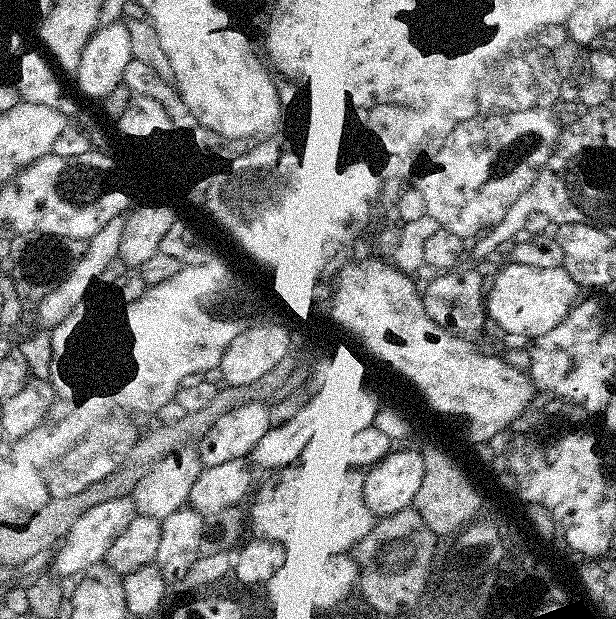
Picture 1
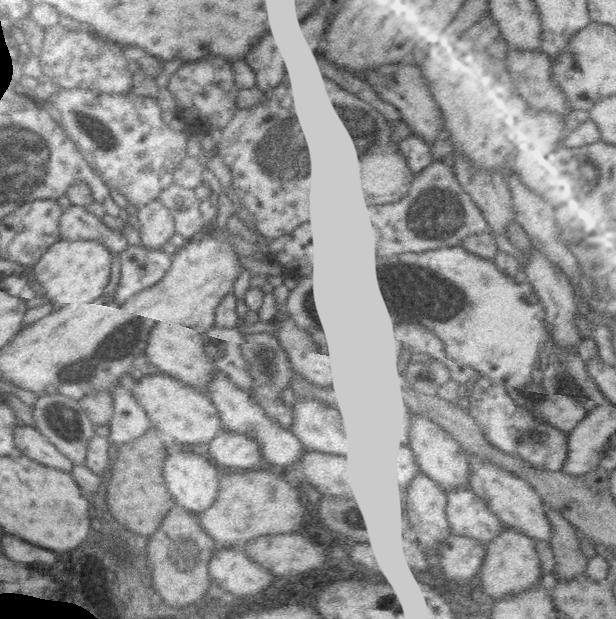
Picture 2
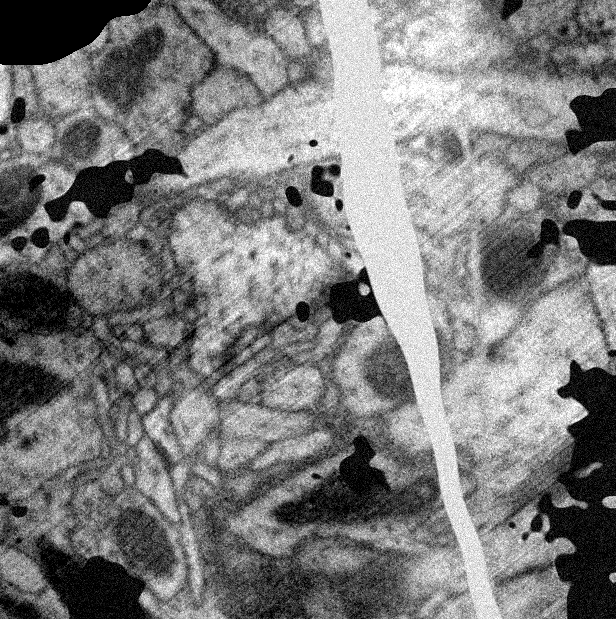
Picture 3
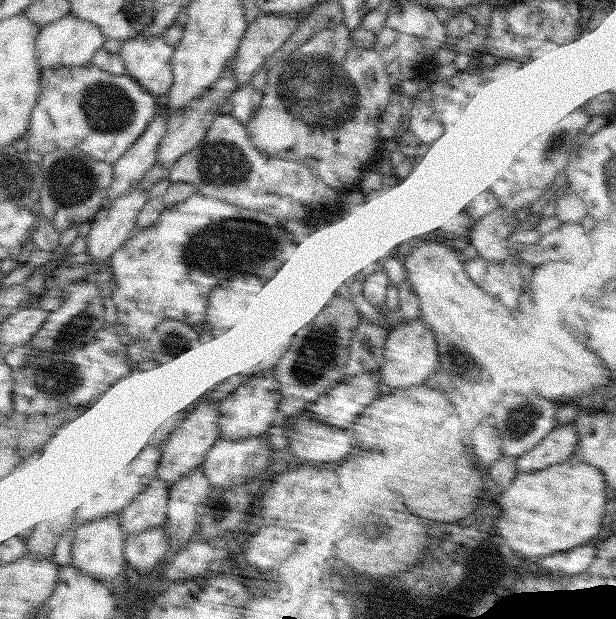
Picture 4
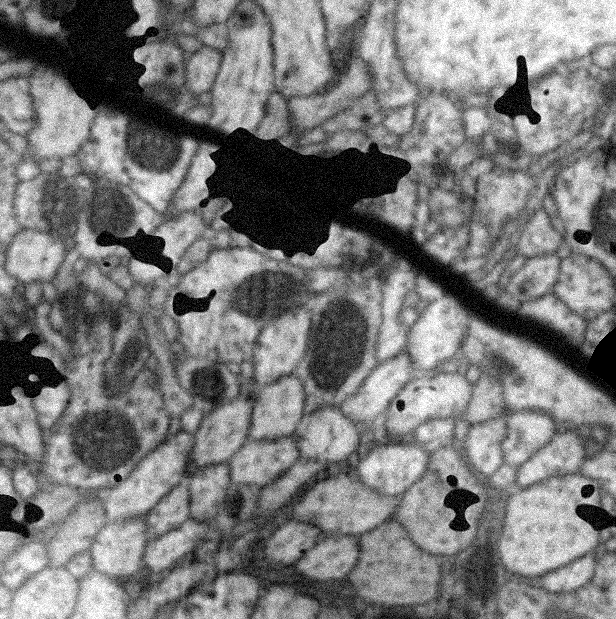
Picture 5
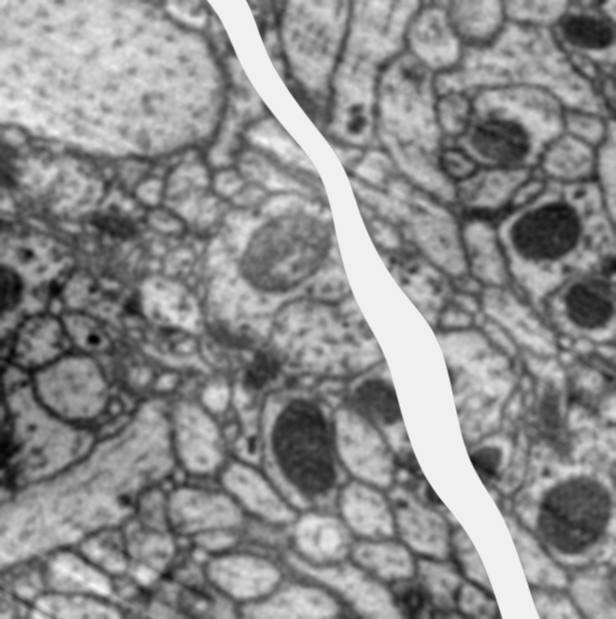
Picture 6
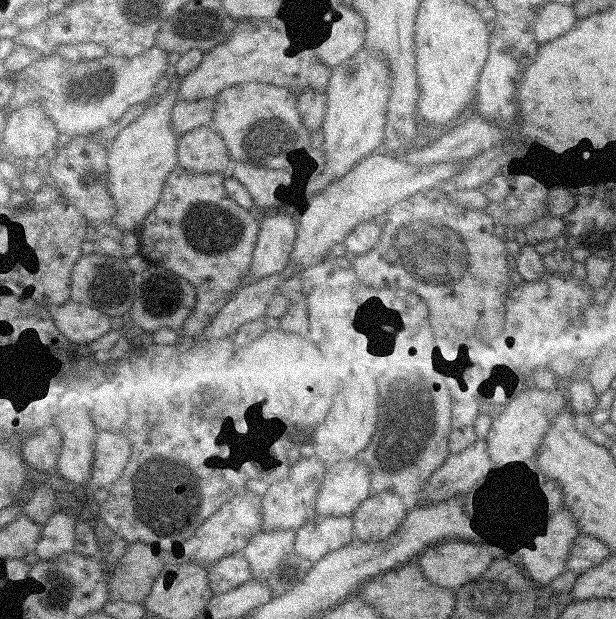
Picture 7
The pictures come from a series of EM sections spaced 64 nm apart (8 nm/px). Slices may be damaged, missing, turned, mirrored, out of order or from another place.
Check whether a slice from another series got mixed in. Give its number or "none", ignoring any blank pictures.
3

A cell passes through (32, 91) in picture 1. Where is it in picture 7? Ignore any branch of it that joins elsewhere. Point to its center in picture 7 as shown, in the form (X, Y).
(261, 125)

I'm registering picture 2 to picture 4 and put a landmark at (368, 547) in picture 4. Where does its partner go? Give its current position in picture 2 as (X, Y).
(182, 575)

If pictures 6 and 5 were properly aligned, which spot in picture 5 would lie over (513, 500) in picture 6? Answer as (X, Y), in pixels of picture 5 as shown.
(169, 419)

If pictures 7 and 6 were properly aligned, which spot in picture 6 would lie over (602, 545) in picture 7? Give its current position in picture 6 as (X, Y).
(86, 541)

